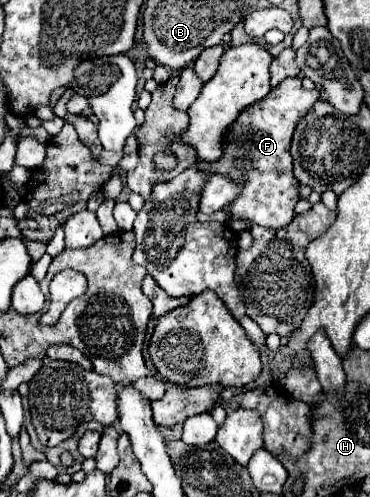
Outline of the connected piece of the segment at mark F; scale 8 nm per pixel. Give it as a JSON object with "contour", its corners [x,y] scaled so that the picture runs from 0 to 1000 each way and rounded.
{"contour":[[[808,155],[765,159],[743,179],[732,179],[732,187],[711,203],[695,203],[689,211],[673,211],[657,227],[646,227],[646,235],[635,239],[635,247],[614,260],[614,268],[603,276],[597,324],[576,324],[570,332],[559,332],[549,324],[532,328],[532,340],[549,340],[554,348],[614,352],[614,356],[624,356],[624,364],[651,372],[651,392],[635,400],[635,408],[624,408],[619,416],[614,412],[603,416],[603,425],[624,441],[668,445],[678,453],[705,453],[722,461],[765,461],[765,457],[776,457],[776,449],[792,445],[792,437],[797,437],[792,421],[814,396],[808,396],[808,364],[792,356],[792,324],[781,312],[781,292],[786,292],[786,276],[792,276],[803,247],[830,231],[830,223],[851,211],[857,199],[862,199],[862,183],[819,179]]]}

